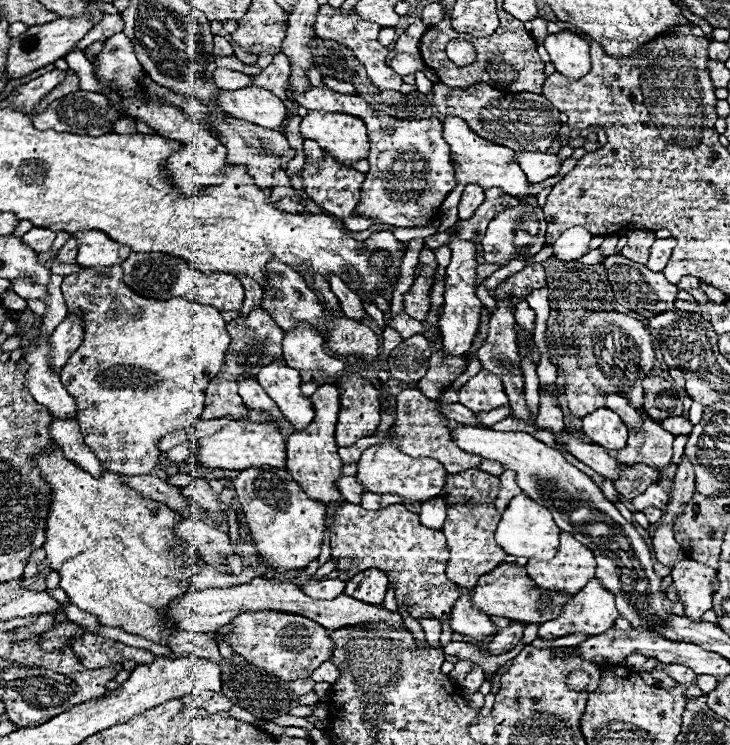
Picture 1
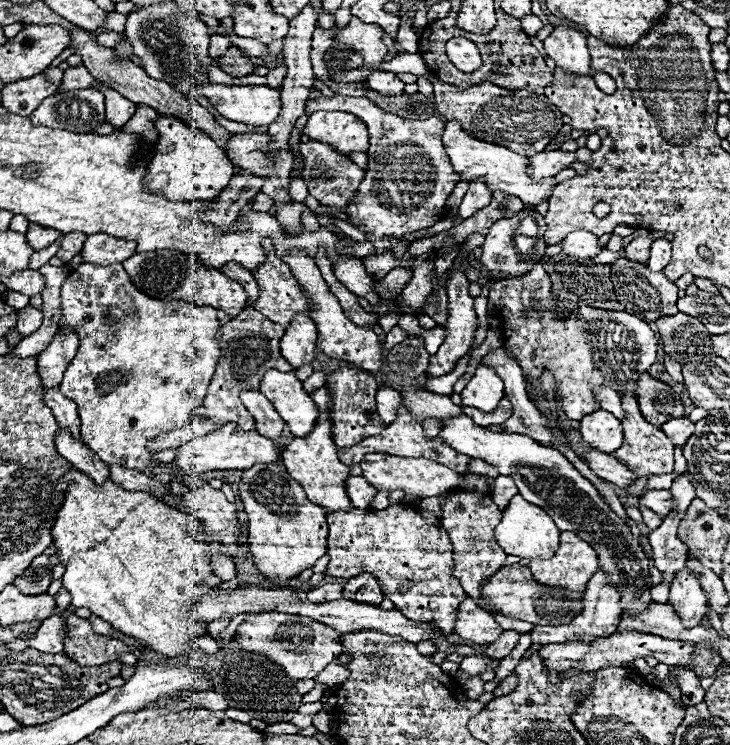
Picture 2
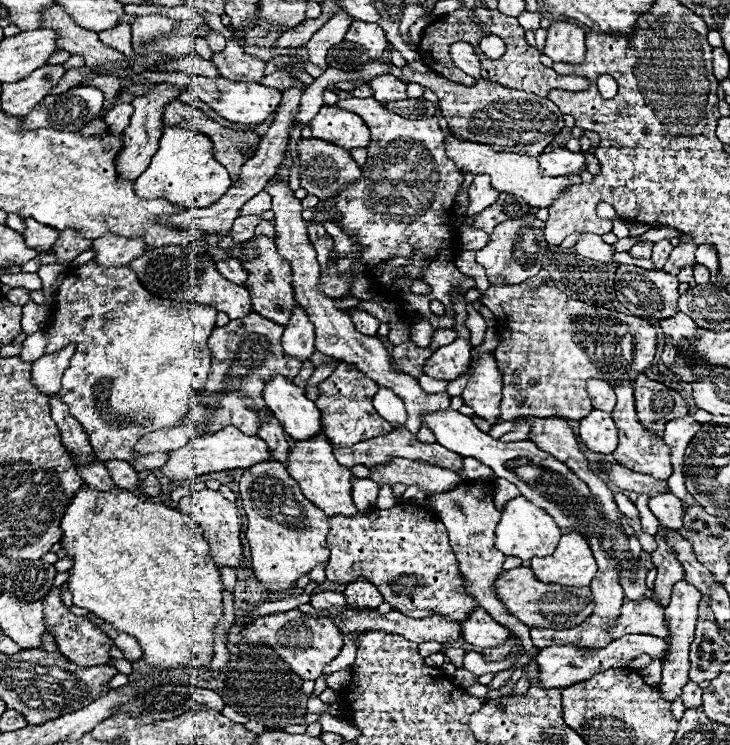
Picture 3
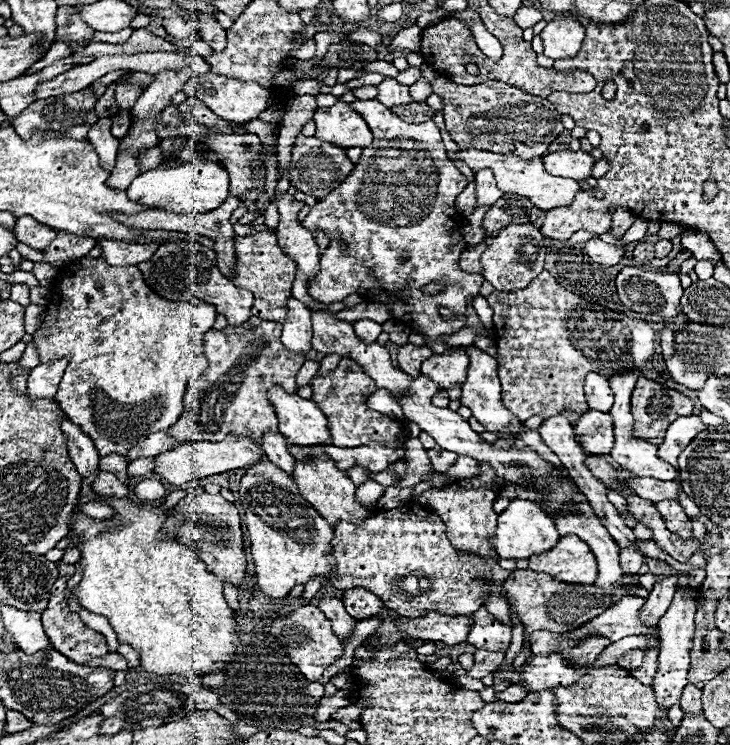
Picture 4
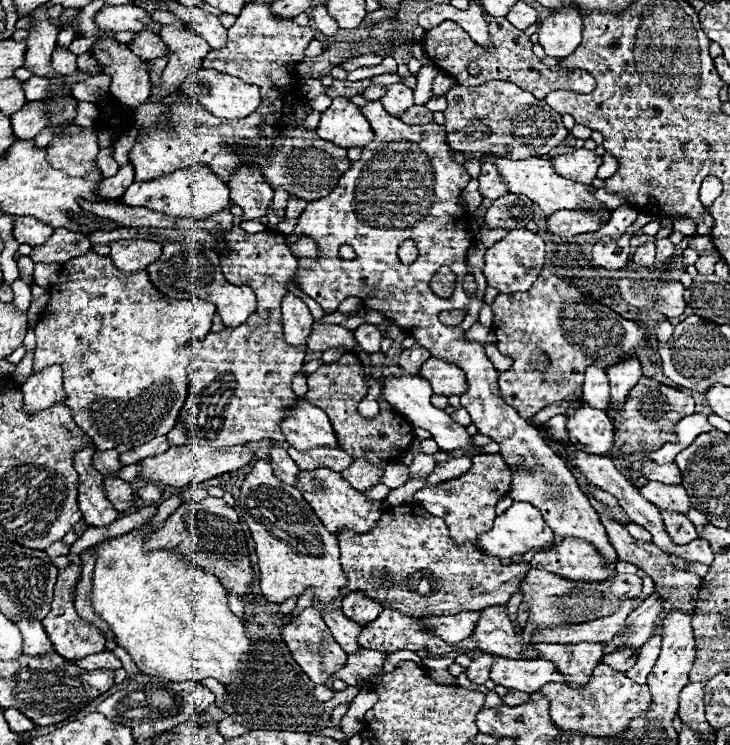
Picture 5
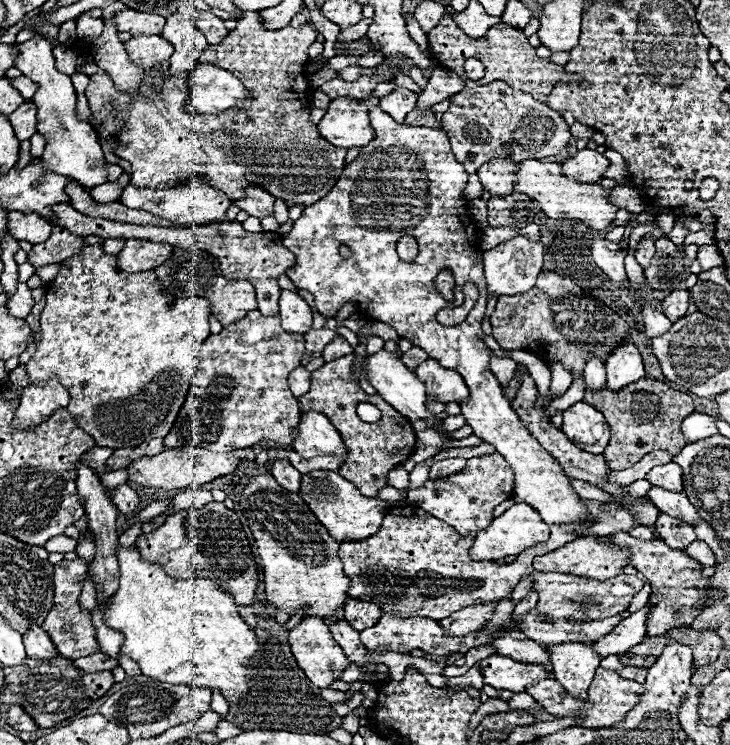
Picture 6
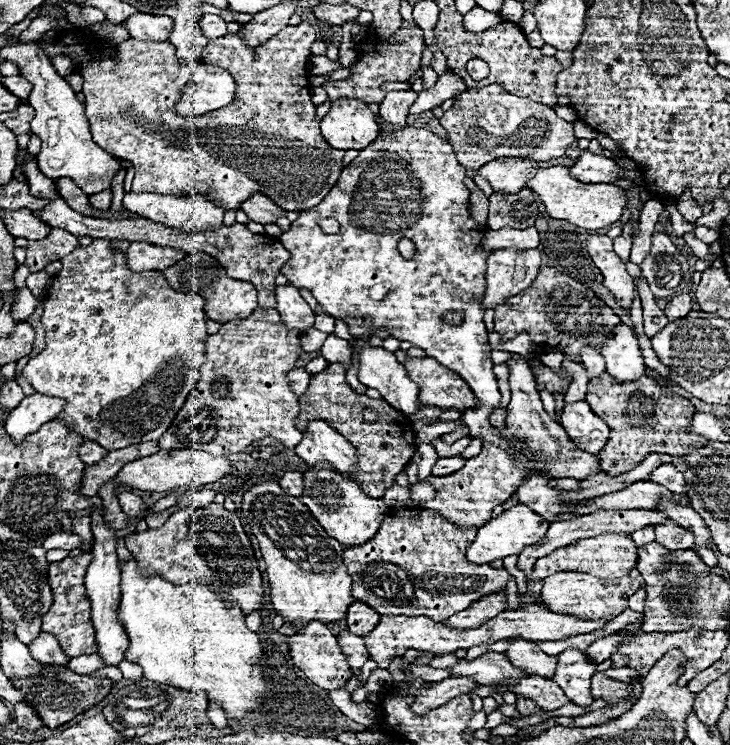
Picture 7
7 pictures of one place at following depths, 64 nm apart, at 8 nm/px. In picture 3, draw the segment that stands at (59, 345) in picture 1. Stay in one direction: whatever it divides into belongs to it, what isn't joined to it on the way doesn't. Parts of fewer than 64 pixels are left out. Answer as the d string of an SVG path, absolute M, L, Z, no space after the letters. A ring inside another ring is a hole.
M74 344L64 346L58 352L44 354L32 366L34 384L42 394L56 394L60 390L60 380L64 370L70 366L70 358L74 354Z

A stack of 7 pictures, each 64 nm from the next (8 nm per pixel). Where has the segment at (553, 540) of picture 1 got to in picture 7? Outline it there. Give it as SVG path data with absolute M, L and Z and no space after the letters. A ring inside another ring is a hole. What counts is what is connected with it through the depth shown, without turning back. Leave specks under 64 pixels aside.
M516 504L512 508L508 508L506 512L502 512L498 518L492 518L486 526L482 526L476 534L476 540L468 546L466 556L468 562L476 562L476 564L484 564L484 562L494 562L494 560L502 560L506 556L512 554L520 554L520 550L524 550L526 546L532 546L536 542L540 542L546 532L548 532L548 522L544 522L544 518L540 518L540 514L532 512L528 506L524 504Z

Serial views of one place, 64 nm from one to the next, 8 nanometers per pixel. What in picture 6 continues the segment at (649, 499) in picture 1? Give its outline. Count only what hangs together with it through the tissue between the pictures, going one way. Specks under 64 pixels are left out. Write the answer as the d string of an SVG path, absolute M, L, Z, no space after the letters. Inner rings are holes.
M660 514L658 516L658 524L656 524L658 532L662 534L664 542L676 550L682 550L684 546L688 546L690 542L696 540L696 534L694 534L694 528L686 522L682 522L680 518L672 518L668 514Z

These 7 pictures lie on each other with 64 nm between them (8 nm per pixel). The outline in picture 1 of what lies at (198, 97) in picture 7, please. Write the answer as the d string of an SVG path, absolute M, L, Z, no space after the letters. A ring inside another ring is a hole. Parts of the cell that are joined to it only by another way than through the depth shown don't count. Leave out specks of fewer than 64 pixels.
M246 86L240 90L220 90L218 98L224 112L234 118L244 118L270 130L278 130L284 124L284 102L266 88Z

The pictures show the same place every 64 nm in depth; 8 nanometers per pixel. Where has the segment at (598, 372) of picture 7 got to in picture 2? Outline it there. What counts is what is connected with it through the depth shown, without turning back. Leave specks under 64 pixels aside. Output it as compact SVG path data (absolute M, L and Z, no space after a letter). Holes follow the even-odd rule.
M598 386L596 388L596 400L600 402L600 408L602 410L612 410L612 414L616 414L616 418L624 418L626 412L622 410L622 400L620 400L620 394L612 388L604 388L604 386Z

